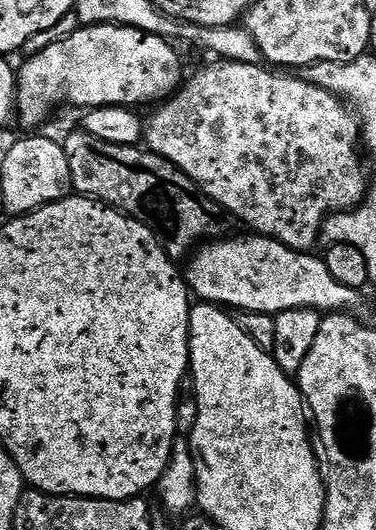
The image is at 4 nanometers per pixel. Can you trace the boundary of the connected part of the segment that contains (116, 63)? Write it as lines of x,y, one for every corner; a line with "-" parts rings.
97,23
95,25
84,25
80,29
69,35
67,38
58,40
51,44
48,48
42,49
36,55
27,56
23,61
24,64
19,64
18,67
18,89
16,90
16,109
18,112
19,122
24,122
28,127
36,127
59,103
72,102
79,109
91,109
93,107
130,107
133,109
139,108
139,103
152,103
157,101
167,100
169,97
176,94
181,86
182,78
180,79
180,59
176,56
176,51
172,48
173,44
167,39
163,39
161,35
151,35
145,31
140,31
136,27
121,27
114,23

